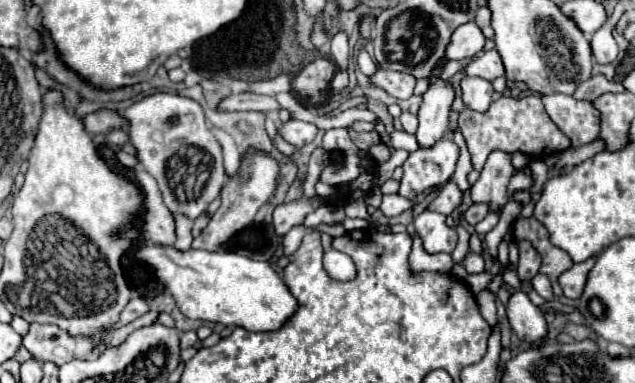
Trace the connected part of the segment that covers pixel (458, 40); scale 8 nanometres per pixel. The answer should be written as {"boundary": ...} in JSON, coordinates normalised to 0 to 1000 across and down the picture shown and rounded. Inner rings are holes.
{"boundary":[[[746,55],[724,65],[706,112],[706,133],[699,138],[699,164],[706,159],[737,159],[759,133],[765,97]]]}

